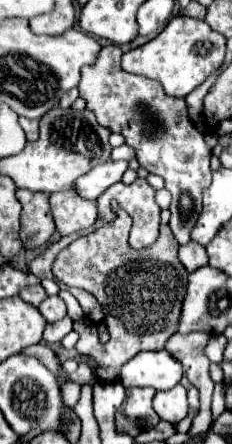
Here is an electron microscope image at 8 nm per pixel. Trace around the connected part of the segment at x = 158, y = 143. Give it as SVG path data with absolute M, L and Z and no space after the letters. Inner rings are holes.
M118 45L102 47L96 65L82 69L82 81L78 85L80 97L86 101L86 107L96 113L100 125L124 135L126 145L136 151L138 163L148 173L160 175L166 181L166 189L172 193L170 229L176 241L186 245L190 241L190 229L202 209L202 193L212 181L210 147L188 119L186 101L168 97L162 85L148 77L126 73L120 67L120 57L122 51Z

